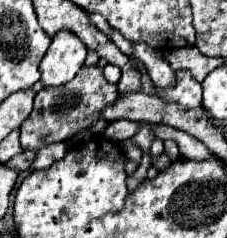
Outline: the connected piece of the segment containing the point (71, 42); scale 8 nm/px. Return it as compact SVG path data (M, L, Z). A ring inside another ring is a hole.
M59 31L53 37L39 65L41 83L45 87L57 87L69 83L85 63L85 57L87 57L87 47L81 39L77 39L77 35L69 31Z

